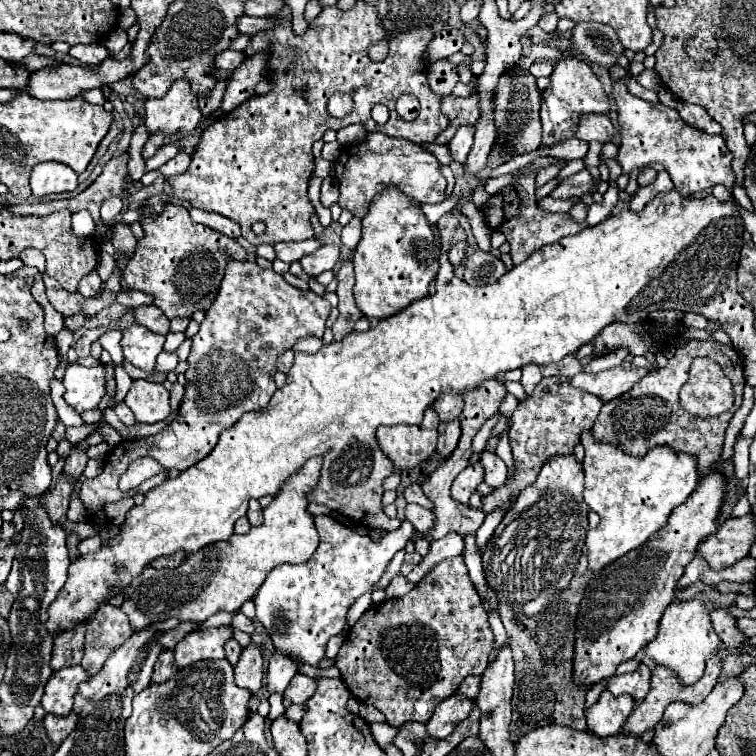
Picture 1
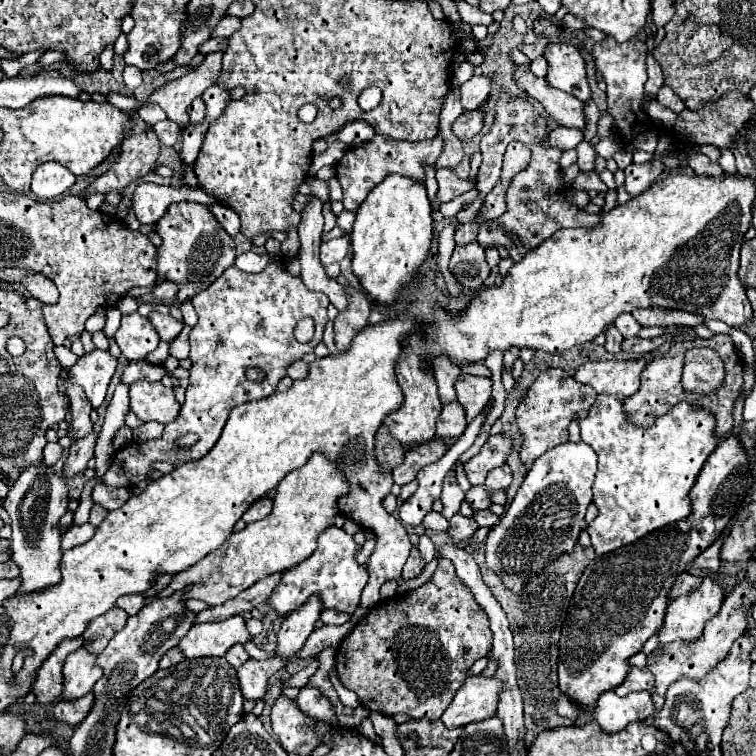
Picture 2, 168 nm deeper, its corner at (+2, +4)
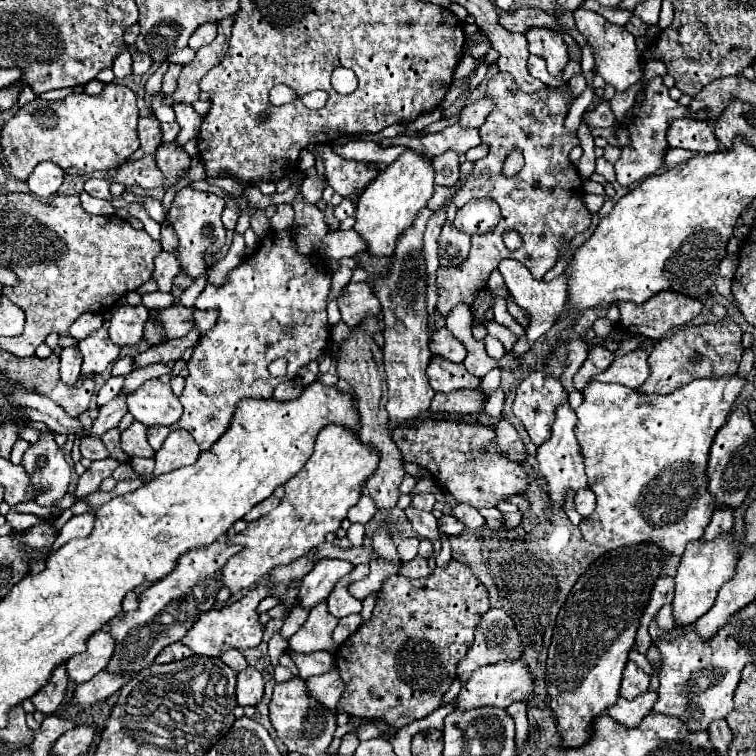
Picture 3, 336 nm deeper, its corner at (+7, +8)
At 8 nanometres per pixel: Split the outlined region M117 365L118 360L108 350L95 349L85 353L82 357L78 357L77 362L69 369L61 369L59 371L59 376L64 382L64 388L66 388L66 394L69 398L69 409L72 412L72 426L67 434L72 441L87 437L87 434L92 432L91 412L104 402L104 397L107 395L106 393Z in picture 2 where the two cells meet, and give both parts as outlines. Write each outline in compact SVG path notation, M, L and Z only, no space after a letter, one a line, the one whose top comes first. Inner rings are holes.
M95 349L78 357L69 368L67 381L82 387L87 401L91 402L93 409L97 409L105 400L117 365L118 360L108 350Z
M61 369L59 371L59 376L64 382L64 388L66 388L66 394L69 398L69 409L72 412L72 426L67 435L72 441L77 441L80 438L87 437L87 434L90 434L93 430L93 421L91 419L93 406L91 402L87 401L82 387L67 381L68 375L69 369Z

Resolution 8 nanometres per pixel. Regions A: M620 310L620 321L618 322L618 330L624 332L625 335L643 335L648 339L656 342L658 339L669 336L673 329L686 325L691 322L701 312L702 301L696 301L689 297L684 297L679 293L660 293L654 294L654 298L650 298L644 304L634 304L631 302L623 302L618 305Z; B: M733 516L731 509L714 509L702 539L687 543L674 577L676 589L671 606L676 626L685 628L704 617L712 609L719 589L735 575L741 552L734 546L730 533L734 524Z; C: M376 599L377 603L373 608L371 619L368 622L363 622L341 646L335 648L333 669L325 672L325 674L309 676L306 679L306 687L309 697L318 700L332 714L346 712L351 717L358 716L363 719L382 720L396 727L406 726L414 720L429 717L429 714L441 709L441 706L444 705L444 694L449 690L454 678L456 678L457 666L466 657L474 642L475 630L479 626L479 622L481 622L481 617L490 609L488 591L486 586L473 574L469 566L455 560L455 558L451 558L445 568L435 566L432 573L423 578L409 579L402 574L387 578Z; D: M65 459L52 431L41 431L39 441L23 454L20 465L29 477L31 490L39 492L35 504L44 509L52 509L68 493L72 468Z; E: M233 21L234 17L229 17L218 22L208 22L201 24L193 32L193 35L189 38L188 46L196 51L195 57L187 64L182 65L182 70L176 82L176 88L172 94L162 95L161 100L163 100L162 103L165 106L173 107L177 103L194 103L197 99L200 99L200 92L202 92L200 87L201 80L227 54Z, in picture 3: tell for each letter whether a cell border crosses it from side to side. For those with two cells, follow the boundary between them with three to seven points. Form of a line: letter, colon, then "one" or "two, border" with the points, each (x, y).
A: one
B: two, border (729, 533), (727, 532), (710, 541), (702, 539)
C: two, border (334, 667), (343, 684), (343, 690), (336, 703), (337, 712)
D: one
E: two, border (218, 22), (217, 33), (213, 39), (196, 51)

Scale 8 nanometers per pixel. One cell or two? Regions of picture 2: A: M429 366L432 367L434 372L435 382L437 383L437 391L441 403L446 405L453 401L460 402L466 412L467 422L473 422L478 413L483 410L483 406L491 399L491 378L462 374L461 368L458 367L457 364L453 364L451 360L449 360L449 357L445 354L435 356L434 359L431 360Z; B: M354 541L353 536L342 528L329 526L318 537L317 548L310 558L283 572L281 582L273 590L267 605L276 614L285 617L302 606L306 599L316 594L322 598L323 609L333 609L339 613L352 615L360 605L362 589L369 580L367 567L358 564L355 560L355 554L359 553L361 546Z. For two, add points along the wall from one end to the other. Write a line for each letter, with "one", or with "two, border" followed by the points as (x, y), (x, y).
A: two, border (460, 372), (453, 384), (457, 400)
B: one

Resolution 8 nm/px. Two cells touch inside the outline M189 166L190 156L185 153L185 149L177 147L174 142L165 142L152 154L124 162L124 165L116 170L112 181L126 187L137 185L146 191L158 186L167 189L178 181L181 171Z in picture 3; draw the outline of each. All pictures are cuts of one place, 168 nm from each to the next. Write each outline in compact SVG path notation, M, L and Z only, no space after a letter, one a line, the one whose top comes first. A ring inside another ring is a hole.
M174 142L160 144L156 154L157 166L165 176L163 189L167 189L178 181L181 171L189 168L190 156L185 153L185 149L177 147Z
M156 152L145 154L135 161L126 161L118 167L112 181L125 185L126 187L137 185L146 191L158 186L164 186L165 176L157 166Z

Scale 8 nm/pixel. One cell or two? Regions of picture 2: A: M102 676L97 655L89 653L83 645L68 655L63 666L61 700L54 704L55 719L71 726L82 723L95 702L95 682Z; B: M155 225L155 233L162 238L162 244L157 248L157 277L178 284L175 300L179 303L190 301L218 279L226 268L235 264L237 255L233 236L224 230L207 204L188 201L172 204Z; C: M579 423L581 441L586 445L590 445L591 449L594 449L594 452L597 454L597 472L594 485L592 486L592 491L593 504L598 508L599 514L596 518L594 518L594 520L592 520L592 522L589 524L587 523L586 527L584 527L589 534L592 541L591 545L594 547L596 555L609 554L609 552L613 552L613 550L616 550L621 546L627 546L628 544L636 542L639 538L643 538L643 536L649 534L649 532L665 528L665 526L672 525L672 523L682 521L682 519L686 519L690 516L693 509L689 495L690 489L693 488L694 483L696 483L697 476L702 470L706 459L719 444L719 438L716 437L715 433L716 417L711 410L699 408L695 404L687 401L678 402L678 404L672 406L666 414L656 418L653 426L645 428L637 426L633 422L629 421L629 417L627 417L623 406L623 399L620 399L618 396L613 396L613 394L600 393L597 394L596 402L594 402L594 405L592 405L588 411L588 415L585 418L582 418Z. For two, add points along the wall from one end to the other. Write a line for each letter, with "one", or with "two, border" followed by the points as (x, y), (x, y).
A: two, border (92, 691), (69, 700), (61, 699)
B: one
C: one

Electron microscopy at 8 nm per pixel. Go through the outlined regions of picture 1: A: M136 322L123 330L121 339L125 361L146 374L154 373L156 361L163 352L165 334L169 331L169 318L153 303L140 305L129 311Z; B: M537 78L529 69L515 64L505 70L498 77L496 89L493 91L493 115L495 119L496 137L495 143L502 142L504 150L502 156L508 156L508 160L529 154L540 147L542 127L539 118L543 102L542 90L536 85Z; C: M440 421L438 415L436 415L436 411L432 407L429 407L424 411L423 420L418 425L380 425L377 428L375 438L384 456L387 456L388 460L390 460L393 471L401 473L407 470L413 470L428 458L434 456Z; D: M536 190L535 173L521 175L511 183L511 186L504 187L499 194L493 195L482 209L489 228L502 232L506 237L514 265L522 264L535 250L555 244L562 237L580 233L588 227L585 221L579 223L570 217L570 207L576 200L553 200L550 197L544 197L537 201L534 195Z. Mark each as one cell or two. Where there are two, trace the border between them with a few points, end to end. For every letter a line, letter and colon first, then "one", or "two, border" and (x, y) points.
A: two, border (135, 323), (145, 325), (153, 331), (164, 335)
B: one
C: one
D: two, border (537, 201), (537, 205), (546, 211), (568, 213)

